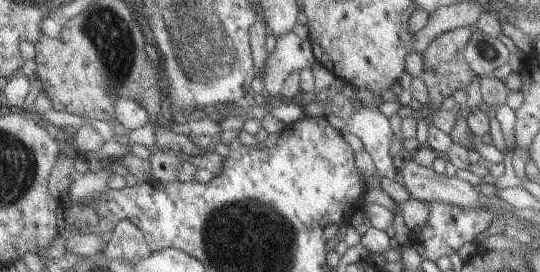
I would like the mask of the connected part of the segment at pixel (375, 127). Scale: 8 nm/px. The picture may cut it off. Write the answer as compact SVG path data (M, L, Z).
M363 106L362 109L354 108L354 113L346 119L332 113L324 117L334 129L342 133L350 133L362 142L363 151L368 153L374 165L374 171L380 179L387 181L395 177L393 163L388 154L393 133L389 119L380 111Z

